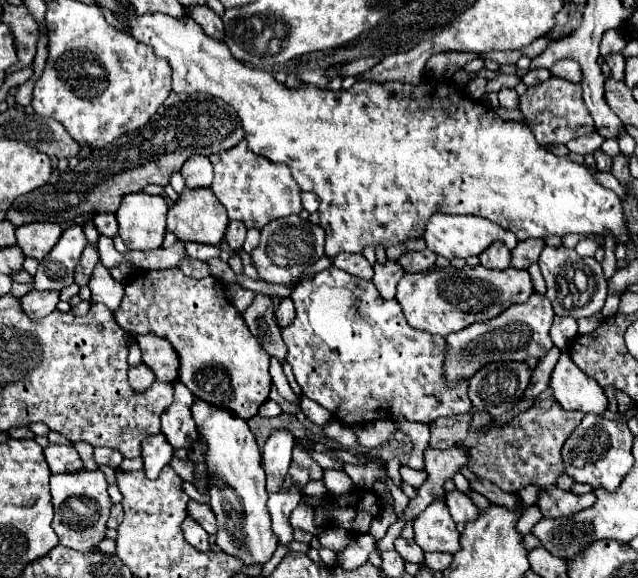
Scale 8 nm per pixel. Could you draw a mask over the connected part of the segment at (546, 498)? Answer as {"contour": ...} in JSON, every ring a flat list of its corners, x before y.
{"contour":[[546,389,534,399,534,405,528,411,514,415,510,423,504,423,504,425,492,423,482,431,472,433,472,443,468,443,470,447,464,447,468,455,468,469,474,475,486,477,494,485,510,493,518,493,520,489,532,483,540,485,542,493,538,497,538,507,542,509,542,515,548,519,568,517,582,509,588,509,596,501,594,493,586,493,578,497,570,491,562,491,556,487,556,479,564,471,560,449,568,439,568,435,582,421,582,417,584,413,580,411,562,409,560,403,554,399,552,391]]}

